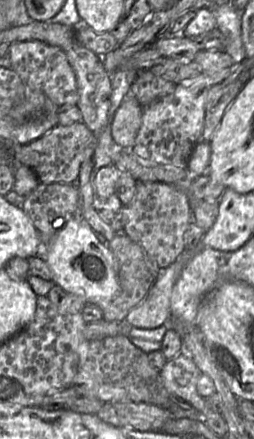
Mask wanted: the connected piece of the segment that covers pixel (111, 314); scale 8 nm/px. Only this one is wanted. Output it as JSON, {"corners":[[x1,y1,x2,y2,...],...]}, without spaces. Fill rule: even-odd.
{"corners":[[125,232,117,233,109,242,109,247,118,264,120,286,117,294,109,302,97,302,95,305,101,308,105,320,125,322,128,313,147,296,161,268]]}

